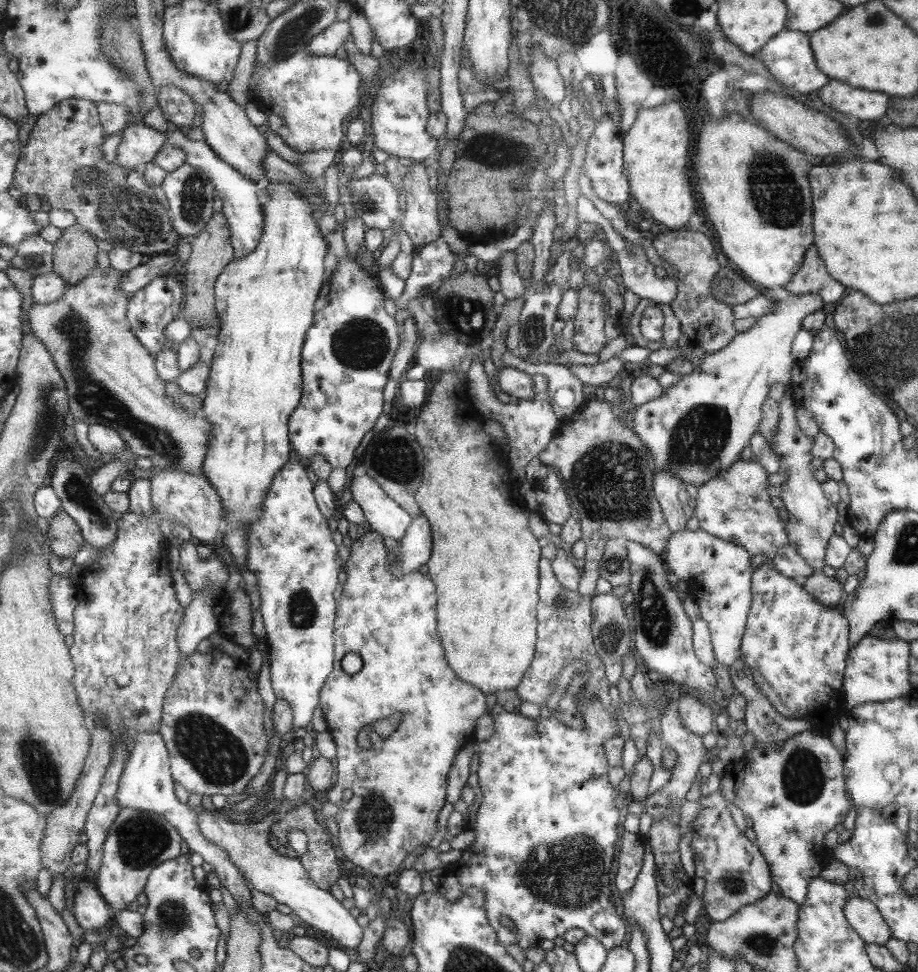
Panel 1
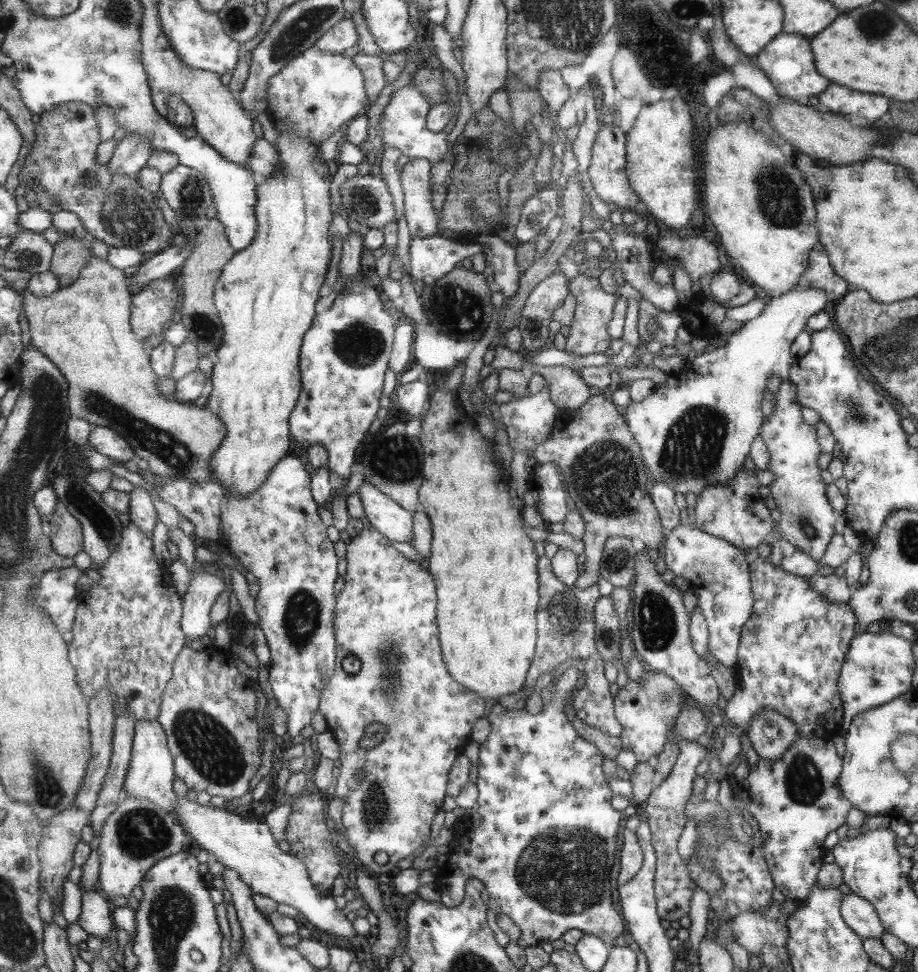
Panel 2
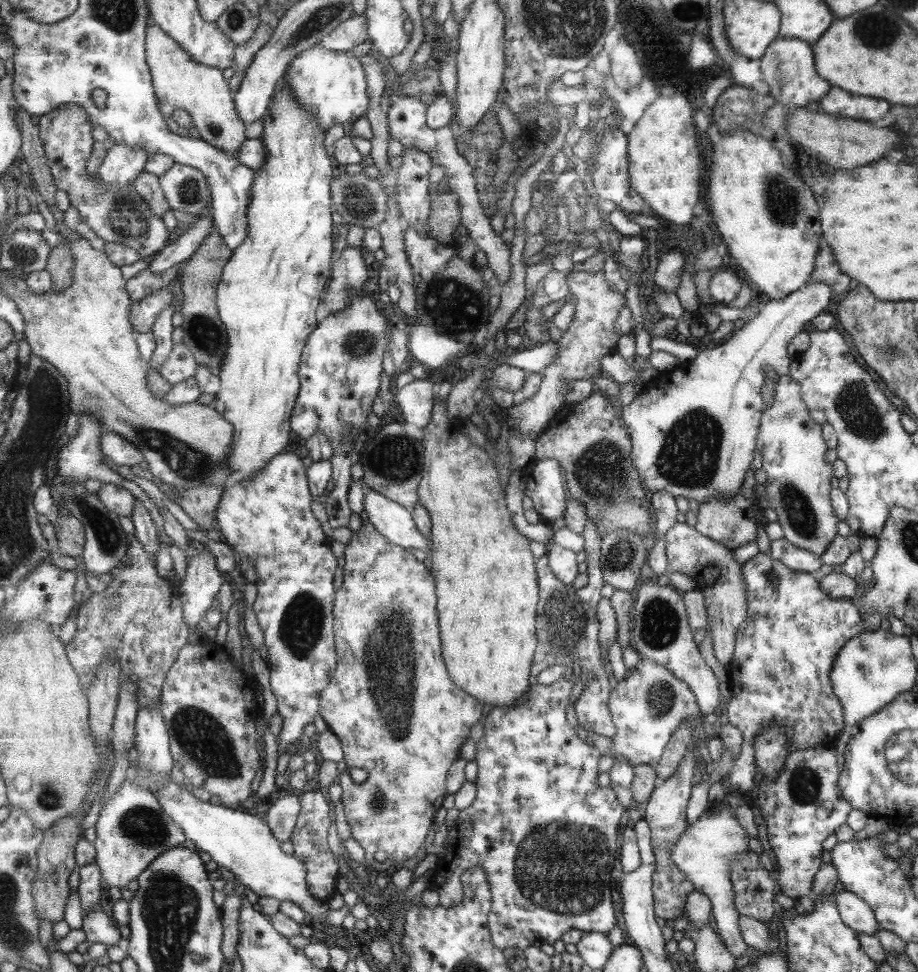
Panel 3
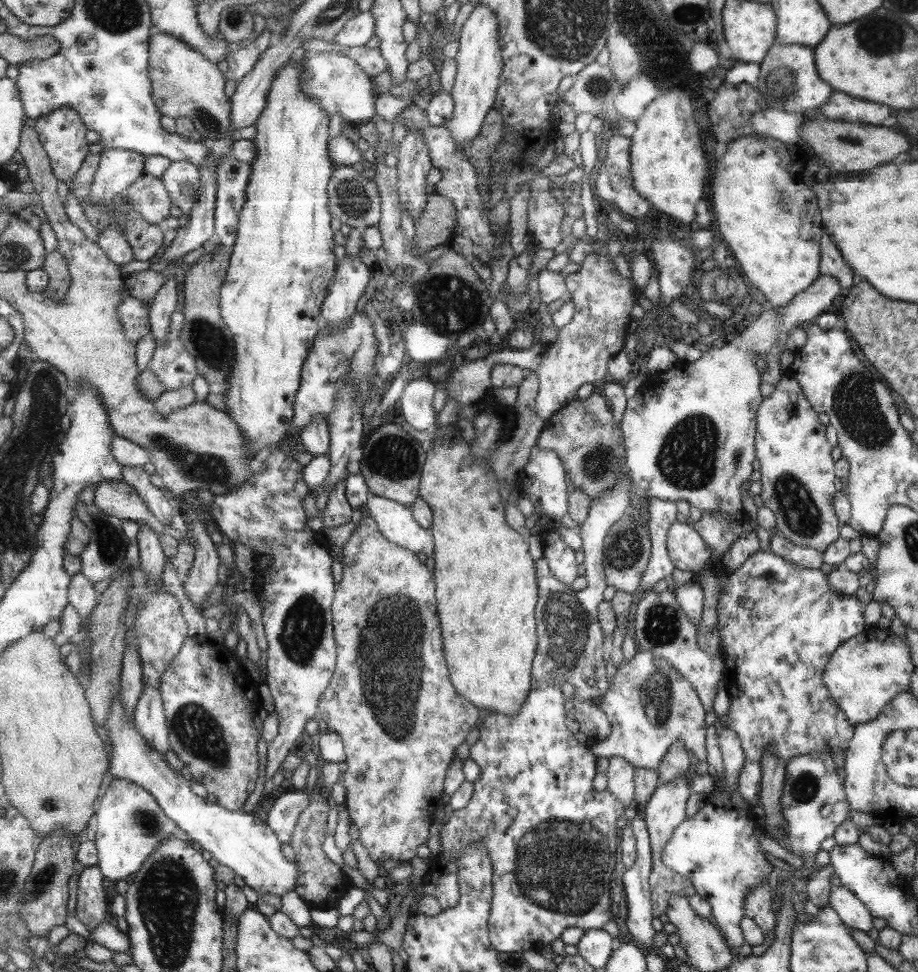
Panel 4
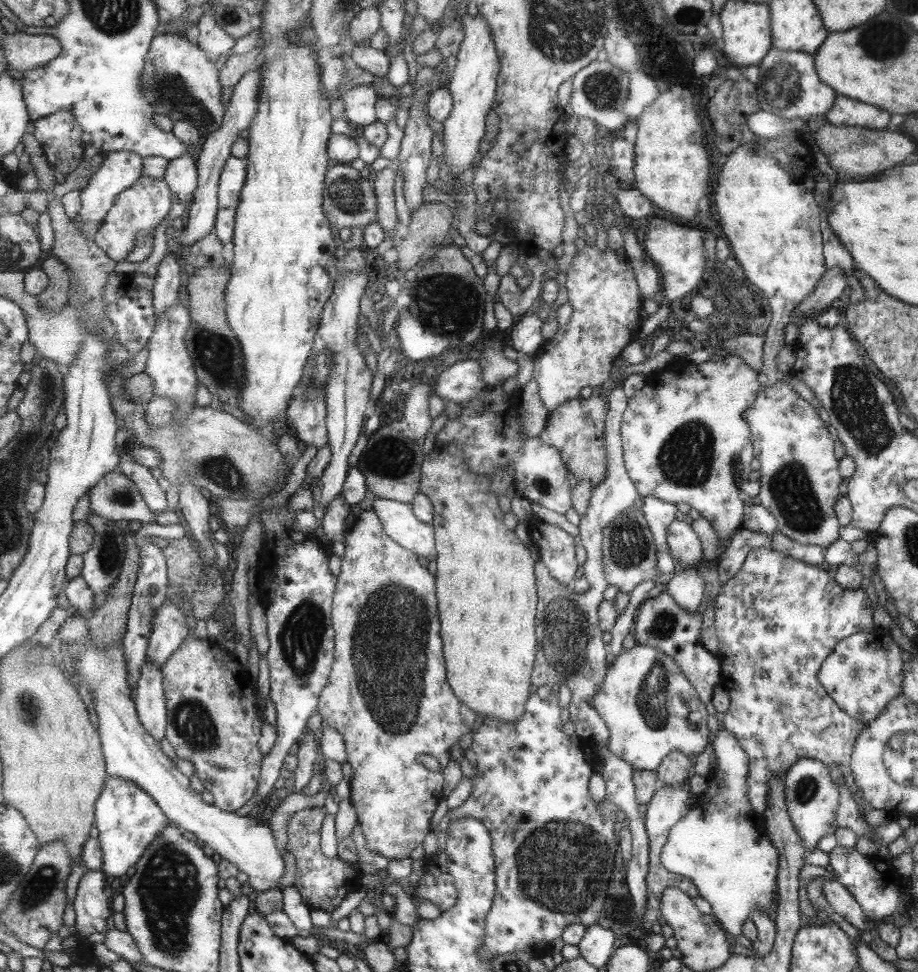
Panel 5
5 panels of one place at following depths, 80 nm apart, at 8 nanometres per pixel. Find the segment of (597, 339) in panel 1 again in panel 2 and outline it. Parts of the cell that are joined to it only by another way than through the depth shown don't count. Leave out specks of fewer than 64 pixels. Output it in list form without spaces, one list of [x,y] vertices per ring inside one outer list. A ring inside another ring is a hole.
[[[577,274],[571,281],[567,282],[569,294],[575,297],[574,315],[570,325],[569,332],[565,339],[564,350],[575,356],[585,356],[586,354],[603,353],[609,346],[609,336],[605,334],[607,322],[611,318],[611,308],[615,302],[615,294],[606,294],[599,288],[597,278],[585,278],[583,274]]]

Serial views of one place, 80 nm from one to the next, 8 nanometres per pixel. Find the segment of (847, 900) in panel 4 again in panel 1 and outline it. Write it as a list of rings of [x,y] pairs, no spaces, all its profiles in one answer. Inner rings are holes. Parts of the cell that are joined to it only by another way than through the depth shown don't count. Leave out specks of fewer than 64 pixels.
[[[852,897],[845,903],[844,917],[855,931],[869,944],[884,944],[891,938],[890,928],[883,922],[883,918],[876,910],[876,906],[869,900],[861,897]]]

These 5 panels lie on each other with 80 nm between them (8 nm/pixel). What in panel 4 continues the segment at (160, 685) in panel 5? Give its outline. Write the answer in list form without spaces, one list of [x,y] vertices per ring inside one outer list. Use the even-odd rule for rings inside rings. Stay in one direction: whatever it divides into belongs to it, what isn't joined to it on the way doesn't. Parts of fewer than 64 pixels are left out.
[[[145,684],[135,716],[134,725],[141,736],[145,736],[148,745],[165,758],[165,754],[172,750],[172,746],[160,686]]]

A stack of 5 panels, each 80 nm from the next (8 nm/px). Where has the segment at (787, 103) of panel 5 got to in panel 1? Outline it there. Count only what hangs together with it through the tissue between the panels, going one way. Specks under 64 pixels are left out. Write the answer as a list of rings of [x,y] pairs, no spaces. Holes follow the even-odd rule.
[[[785,28],[779,34],[772,36],[754,56],[781,84],[791,87],[801,94],[808,94],[813,90],[819,91],[824,84],[828,83],[829,77],[816,67],[815,53],[812,51],[811,42],[808,40],[806,32]]]

